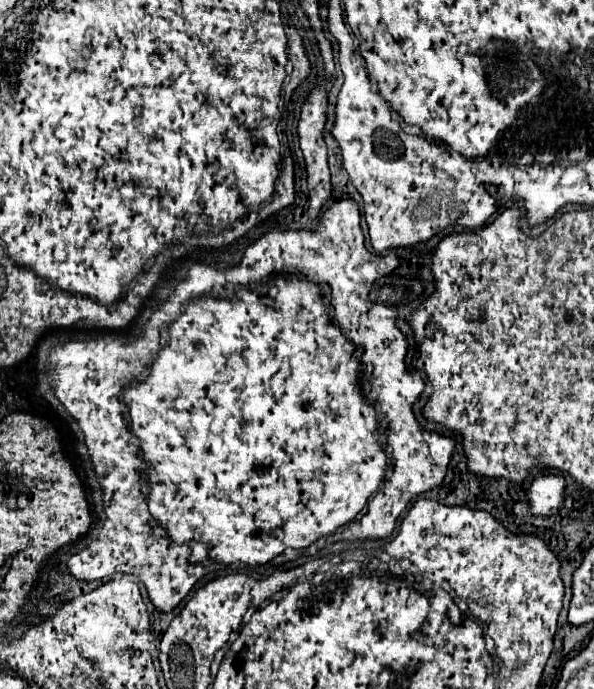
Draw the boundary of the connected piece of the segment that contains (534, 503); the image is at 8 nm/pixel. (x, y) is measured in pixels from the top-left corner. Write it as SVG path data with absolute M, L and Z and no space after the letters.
M539 476L529 486L529 502L531 512L537 516L549 516L563 504L563 488L565 480L559 476Z

